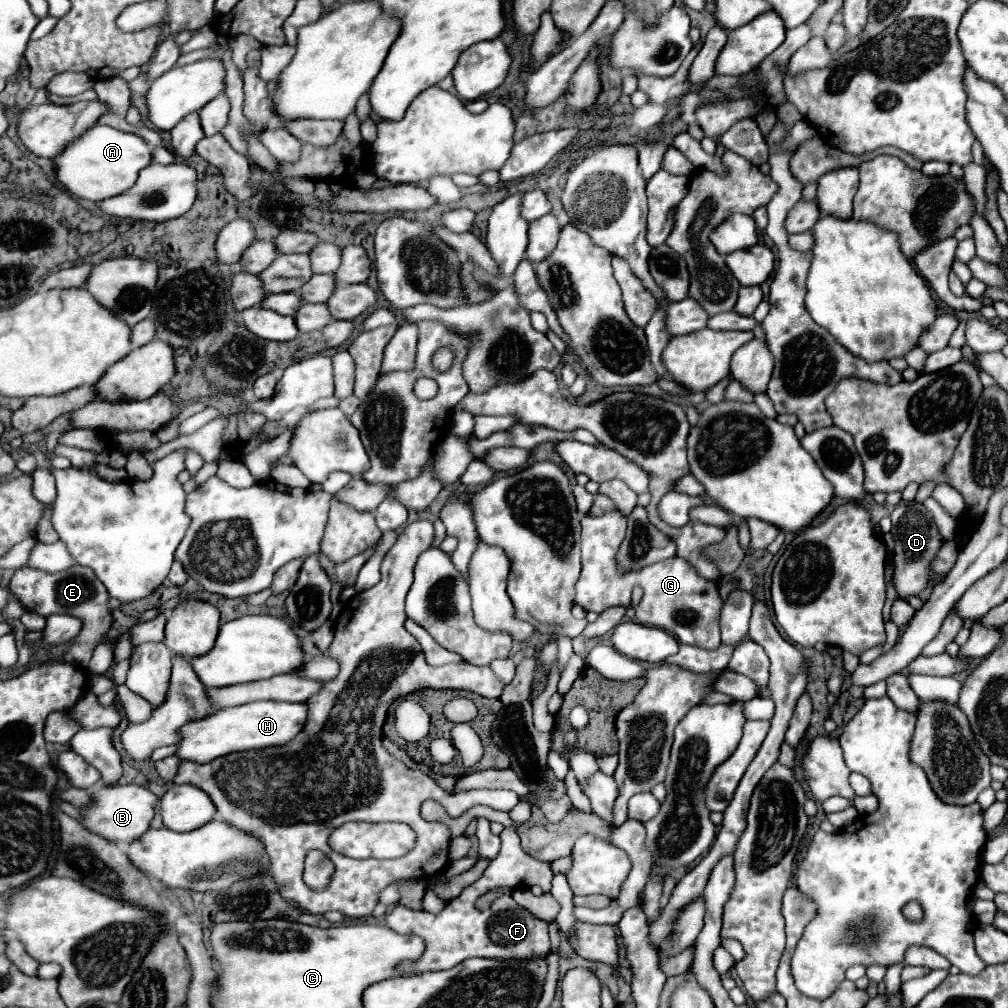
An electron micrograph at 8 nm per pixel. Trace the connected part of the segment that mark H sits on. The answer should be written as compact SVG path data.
M256 701L244 703L238 707L226 707L216 711L210 717L200 721L192 721L180 729L182 741L178 743L176 755L186 761L208 763L216 757L228 755L232 751L248 751L248 749L266 749L280 747L292 741L300 729L304 729L304 721L308 717L306 703L282 703L282 701Z

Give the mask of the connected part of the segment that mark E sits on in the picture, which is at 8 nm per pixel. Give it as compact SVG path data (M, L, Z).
M74 565L62 573L40 573L40 569L22 567L14 573L8 589L18 597L18 601L28 611L40 613L44 617L52 613L70 613L74 617L80 617L84 621L84 627L76 637L76 643L72 645L72 649L64 655L64 661L78 667L88 665L94 647L98 645L98 641L104 637L104 633L110 629L110 623L112 623L112 615L108 609L108 593L92 569Z

